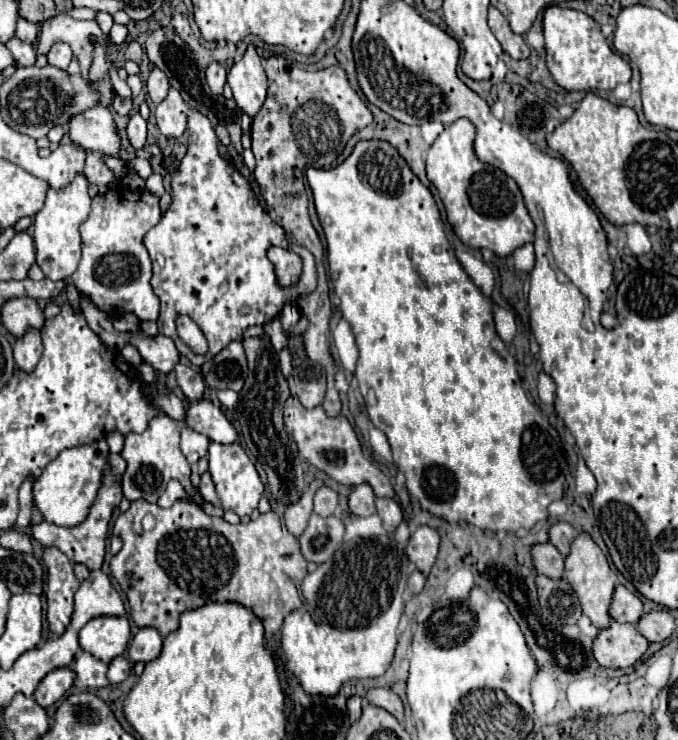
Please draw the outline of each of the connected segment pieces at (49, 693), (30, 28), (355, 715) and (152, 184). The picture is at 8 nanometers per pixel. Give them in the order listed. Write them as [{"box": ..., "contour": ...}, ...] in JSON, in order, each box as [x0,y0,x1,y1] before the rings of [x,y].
[{"box":[34,667,74,707],"contour":[[[68,667],[62,669],[54,669],[50,671],[38,685],[38,689],[34,691],[34,699],[42,705],[42,707],[50,707],[56,701],[60,701],[66,691],[72,687],[74,683],[74,671],[70,671]]]},{"box":[16,19,40,45],"contour":[[[18,19],[18,29],[16,29],[16,37],[20,41],[28,41],[30,45],[36,43],[36,37],[38,37],[38,31],[40,27],[36,23],[30,23],[26,19]]]},{"box":[348,695,362,723],"contour":[[[358,695],[348,699],[348,717],[351,723],[358,721],[362,715],[362,699]]]},{"box":[146,173,164,195],"contour":[[[152,173],[148,179],[146,179],[146,189],[154,195],[164,195],[164,177],[160,173]]]}]

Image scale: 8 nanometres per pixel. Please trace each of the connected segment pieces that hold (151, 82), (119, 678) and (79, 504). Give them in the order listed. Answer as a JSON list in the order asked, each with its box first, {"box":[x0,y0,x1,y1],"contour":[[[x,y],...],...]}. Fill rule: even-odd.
[{"box":[148,69,170,103],"contour":[[[152,69],[150,77],[148,77],[148,95],[154,103],[160,103],[164,101],[164,97],[168,95],[168,89],[170,89],[170,83],[164,75],[164,71],[160,69]]]},{"box":[108,657,132,683],"contour":[[[116,657],[108,665],[108,681],[110,683],[122,683],[132,673],[132,665],[124,657]]]},{"box":[32,439,108,527],"contour":[[[100,439],[88,445],[66,449],[60,453],[60,457],[56,457],[46,465],[44,473],[34,481],[32,487],[34,505],[42,513],[44,521],[64,527],[76,527],[86,519],[88,509],[92,507],[96,491],[102,483],[102,473],[108,471],[106,457],[108,457],[108,445],[104,439]]]}]

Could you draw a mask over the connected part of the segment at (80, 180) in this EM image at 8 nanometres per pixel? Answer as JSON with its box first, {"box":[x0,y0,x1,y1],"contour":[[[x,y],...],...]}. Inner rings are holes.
{"box":[34,175,90,281],"contour":[[[78,175],[70,185],[66,185],[60,191],[48,189],[44,209],[34,217],[36,263],[48,279],[60,281],[76,271],[80,263],[80,247],[82,247],[78,227],[88,219],[88,213],[90,213],[90,197],[88,197],[86,177]]]}

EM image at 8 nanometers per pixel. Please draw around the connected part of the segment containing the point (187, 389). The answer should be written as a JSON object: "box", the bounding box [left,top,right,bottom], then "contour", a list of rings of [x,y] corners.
{"box":[176,363,204,401],"contour":[[[178,363],[176,365],[176,379],[182,389],[182,393],[188,397],[188,401],[200,401],[204,395],[204,379],[200,373],[194,373],[190,367]]]}

